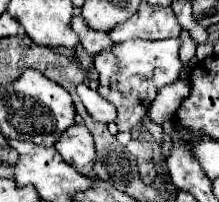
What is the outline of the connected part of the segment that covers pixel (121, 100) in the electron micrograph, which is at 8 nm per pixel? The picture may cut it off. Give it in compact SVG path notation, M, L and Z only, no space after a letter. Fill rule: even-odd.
M180 38L174 40L132 40L124 44L114 44L110 50L102 50L94 58L94 70L98 72L98 92L102 98L112 102L118 110L116 126L120 132L130 132L136 138L150 138L150 132L144 126L144 118L148 118L148 108L154 102L158 90L162 86L174 84L180 78L182 70L190 70L178 58Z

